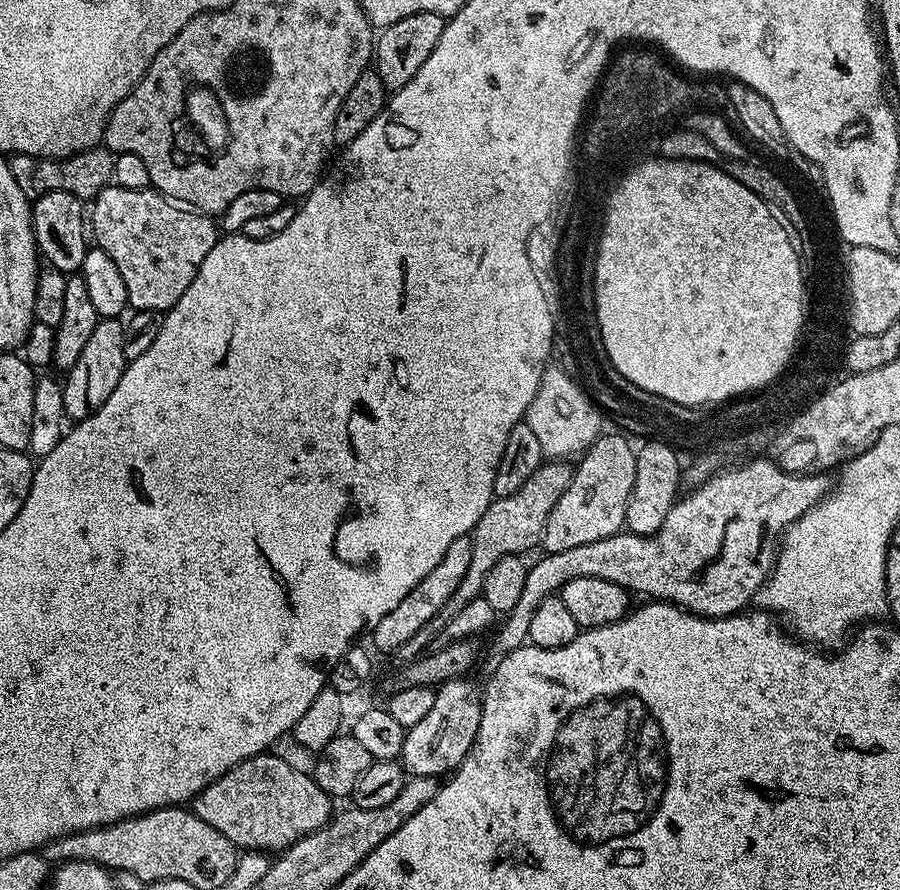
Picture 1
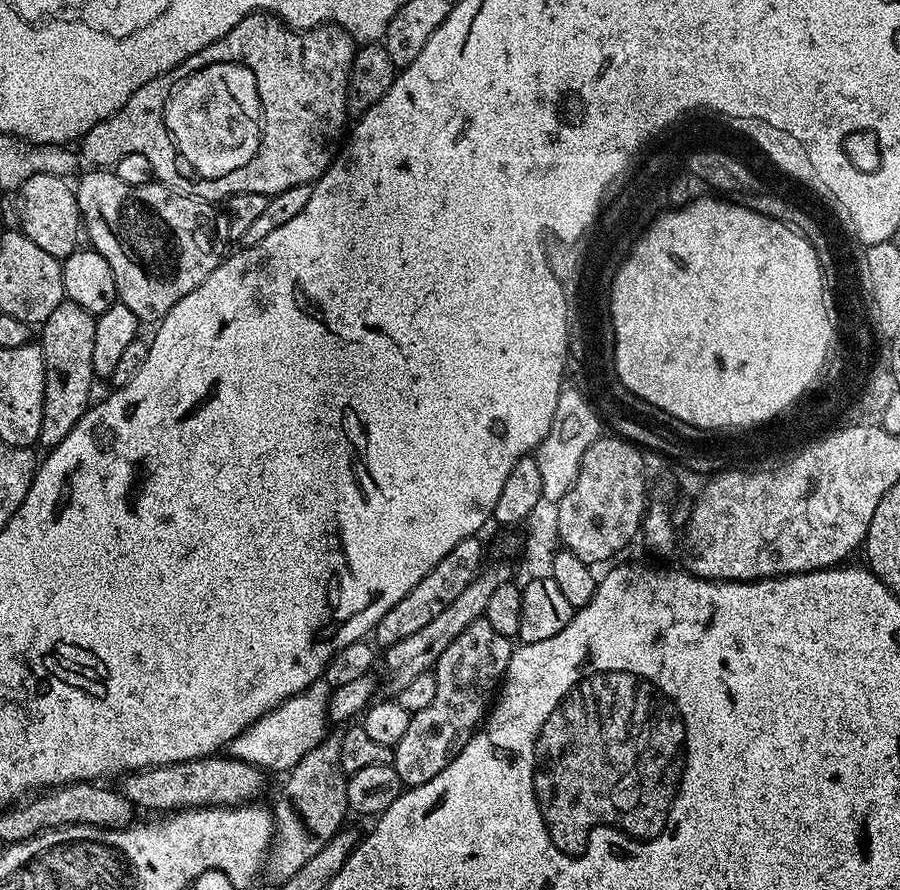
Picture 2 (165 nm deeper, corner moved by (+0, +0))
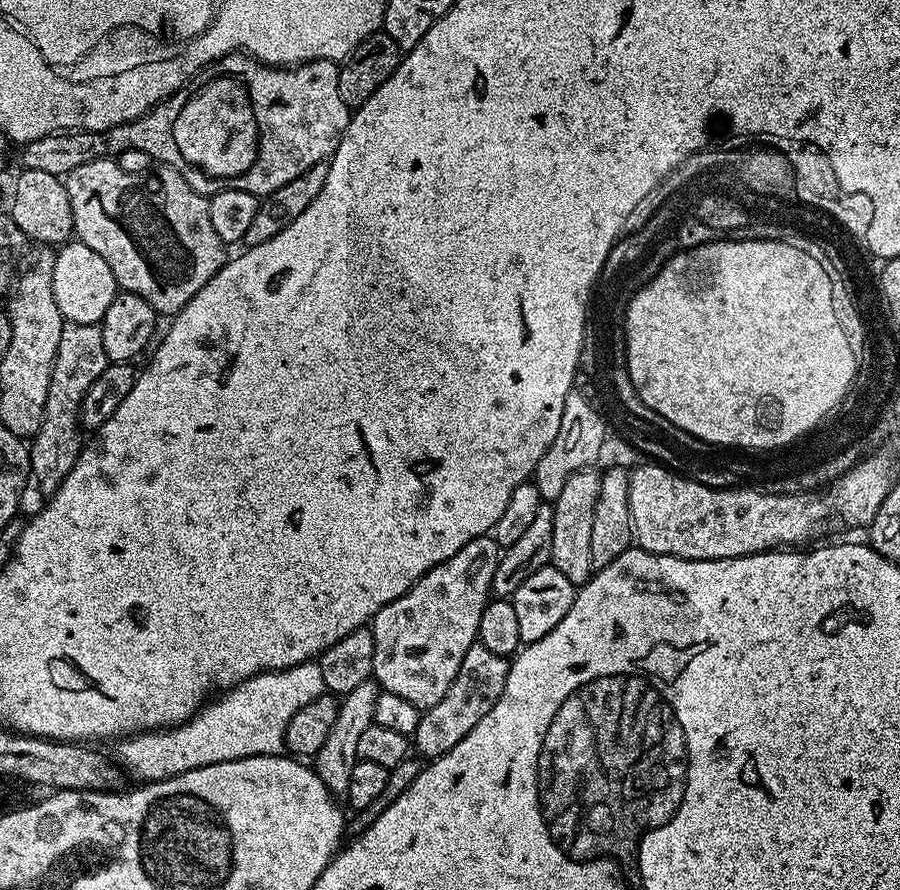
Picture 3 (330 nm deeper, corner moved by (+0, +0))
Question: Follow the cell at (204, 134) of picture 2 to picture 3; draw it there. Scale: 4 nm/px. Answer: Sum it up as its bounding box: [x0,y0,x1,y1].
[171,65,264,188]

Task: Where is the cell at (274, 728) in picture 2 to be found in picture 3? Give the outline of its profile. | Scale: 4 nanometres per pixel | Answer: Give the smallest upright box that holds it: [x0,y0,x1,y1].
[118,660,325,782]

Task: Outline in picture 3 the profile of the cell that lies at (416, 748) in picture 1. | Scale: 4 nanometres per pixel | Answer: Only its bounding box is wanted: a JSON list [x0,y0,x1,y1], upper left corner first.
[414,642,509,762]

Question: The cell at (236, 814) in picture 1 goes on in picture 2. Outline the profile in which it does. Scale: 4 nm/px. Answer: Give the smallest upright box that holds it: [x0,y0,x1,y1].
[118,754,264,814]

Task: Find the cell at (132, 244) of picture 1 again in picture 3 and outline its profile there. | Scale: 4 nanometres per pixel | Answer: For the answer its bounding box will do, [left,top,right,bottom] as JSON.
[64,158,226,318]

